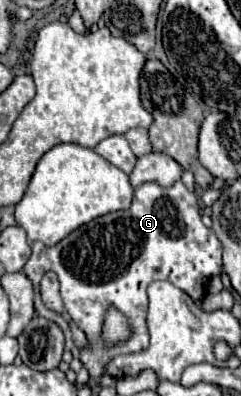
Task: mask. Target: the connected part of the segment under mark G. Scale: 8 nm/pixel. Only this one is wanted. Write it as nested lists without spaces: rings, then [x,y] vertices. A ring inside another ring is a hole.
[[[181,181],[173,187],[143,183],[135,189],[131,209],[97,217],[69,233],[53,247],[33,243],[33,253],[23,273],[33,281],[37,311],[41,311],[39,281],[47,271],[57,275],[65,309],[77,327],[85,331],[91,343],[91,349],[83,349],[79,359],[91,379],[99,379],[105,365],[115,355],[135,353],[147,347],[147,285],[151,281],[165,279],[191,295],[193,301],[201,301],[207,293],[211,277],[223,271],[221,241],[213,229],[203,225],[197,211],[197,197]],[[109,307],[119,309],[127,317],[131,327],[129,347],[117,347],[103,341],[103,317]]]

